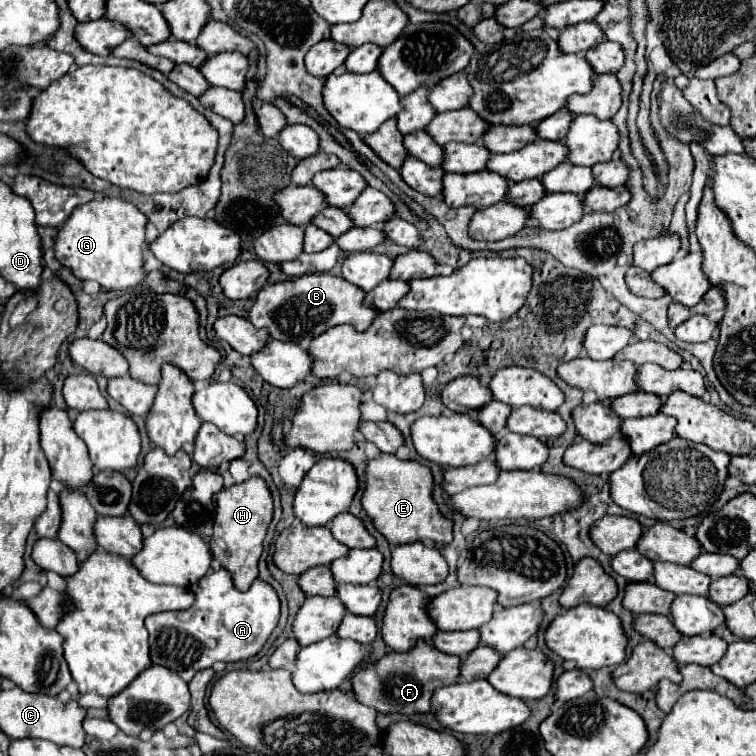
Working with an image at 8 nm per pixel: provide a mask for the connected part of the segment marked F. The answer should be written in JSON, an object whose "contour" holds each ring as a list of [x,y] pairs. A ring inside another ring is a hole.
{"contour":[[[416,641],[410,651],[396,653],[388,651],[382,659],[362,665],[352,675],[352,693],[354,699],[360,703],[374,707],[378,713],[400,713],[400,715],[414,715],[414,713],[428,713],[430,699],[438,687],[452,685],[458,681],[460,675],[460,657],[446,655],[438,651],[428,641]]]}

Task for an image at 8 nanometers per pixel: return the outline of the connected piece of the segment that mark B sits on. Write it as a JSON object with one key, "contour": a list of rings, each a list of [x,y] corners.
{"contour":[[[314,273],[272,283],[260,289],[254,305],[248,309],[246,319],[258,329],[268,329],[270,339],[300,343],[300,347],[308,347],[310,339],[336,325],[350,323],[356,331],[366,331],[366,327],[374,321],[376,311],[362,305],[362,299],[364,291],[346,279],[334,277],[330,273]]]}

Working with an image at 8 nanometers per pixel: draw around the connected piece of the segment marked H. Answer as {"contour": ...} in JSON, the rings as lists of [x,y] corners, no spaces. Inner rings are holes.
{"contour":[[[260,477],[248,479],[230,489],[222,489],[214,495],[216,519],[210,539],[212,557],[232,575],[232,583],[238,591],[246,591],[258,577],[258,559],[262,553],[262,541],[272,521],[274,505],[266,483]]]}

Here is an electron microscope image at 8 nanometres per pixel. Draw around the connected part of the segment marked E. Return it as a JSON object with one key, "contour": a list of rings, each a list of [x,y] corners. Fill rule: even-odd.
{"contour":[[[378,455],[376,459],[366,461],[366,481],[360,503],[390,545],[452,541],[452,521],[440,515],[438,505],[432,499],[432,483],[430,469],[418,461],[400,461],[394,455]]]}

